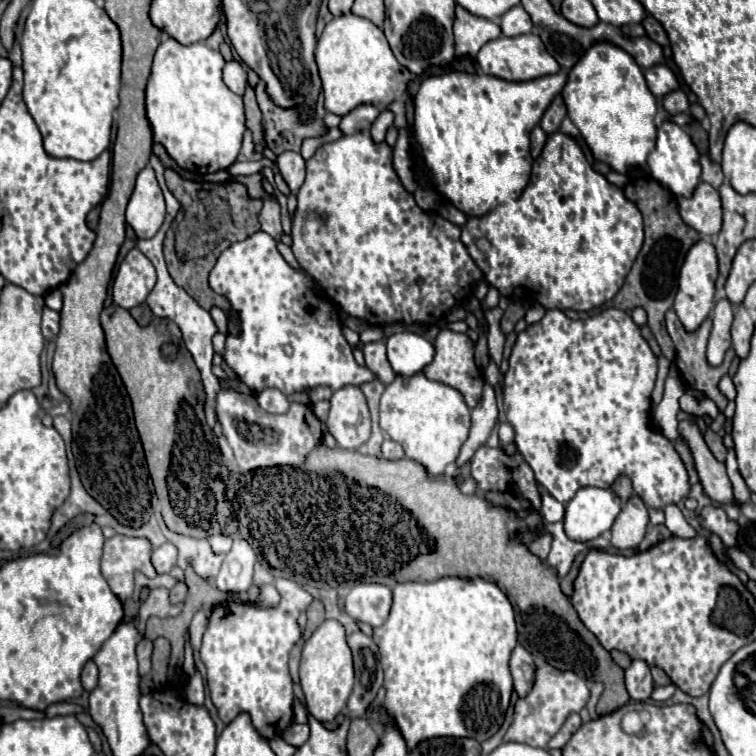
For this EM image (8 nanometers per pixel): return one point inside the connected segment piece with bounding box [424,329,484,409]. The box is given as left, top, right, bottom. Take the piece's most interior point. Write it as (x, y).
(454, 365)

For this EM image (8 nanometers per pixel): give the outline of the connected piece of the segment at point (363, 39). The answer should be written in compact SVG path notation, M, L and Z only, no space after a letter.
M354 13L332 19L324 27L316 47L316 63L322 81L324 107L340 117L364 103L388 107L392 101L404 95L410 81L410 73L396 61L382 29Z

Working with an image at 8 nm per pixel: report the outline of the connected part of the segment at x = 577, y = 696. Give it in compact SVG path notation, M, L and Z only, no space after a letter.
M536 667L536 679L526 697L520 697L514 705L514 719L508 727L504 741L520 741L532 747L546 747L548 741L558 733L570 713L580 713L590 699L586 681L572 671L560 671L556 667Z

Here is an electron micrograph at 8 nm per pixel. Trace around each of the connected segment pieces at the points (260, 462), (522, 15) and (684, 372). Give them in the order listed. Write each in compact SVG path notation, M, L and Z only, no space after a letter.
M222 389L216 395L216 415L222 427L222 435L234 451L238 471L250 473L258 467L300 467L306 455L320 443L322 427L310 405L292 403L290 411L284 415L266 413L254 395L236 393L234 389Z
M522 5L512 7L510 11L506 11L500 17L500 29L506 37L514 37L514 35L524 35L532 31L532 19L530 15L524 11Z
M672 309L666 313L666 329L668 329L668 333L670 333L670 337L672 337L674 345L676 345L676 367L678 367L678 371L680 371L682 379L688 383L688 387L702 391L702 393L704 393L708 399L712 399L712 401L718 405L718 409L722 411L722 409L728 405L728 399L720 393L718 383L720 383L722 375L728 373L728 369L710 367L708 361L706 361L706 343L708 343L708 335L710 335L710 327L708 327L708 325L710 325L710 321L704 321L704 325L702 325L698 331L686 333L684 327L680 325L678 317L674 317Z

